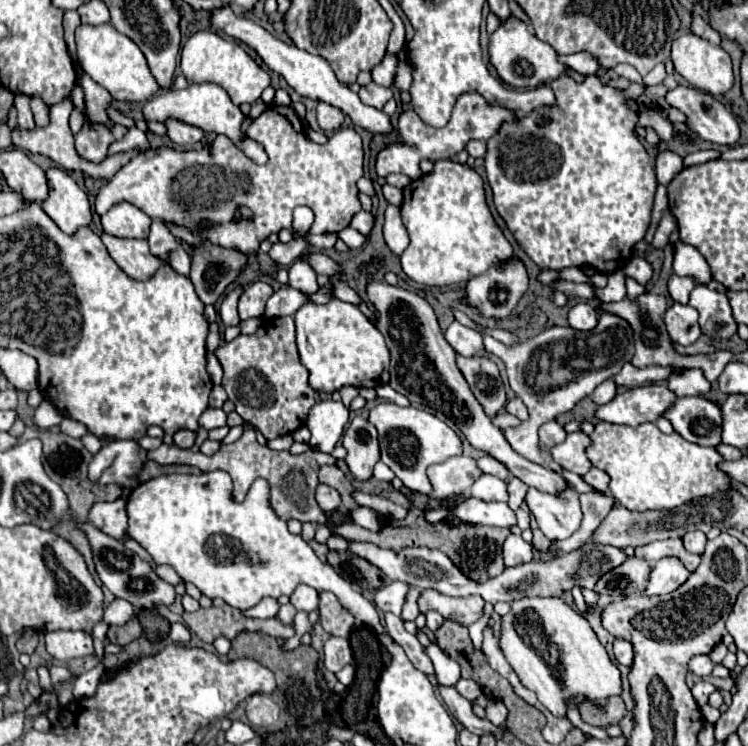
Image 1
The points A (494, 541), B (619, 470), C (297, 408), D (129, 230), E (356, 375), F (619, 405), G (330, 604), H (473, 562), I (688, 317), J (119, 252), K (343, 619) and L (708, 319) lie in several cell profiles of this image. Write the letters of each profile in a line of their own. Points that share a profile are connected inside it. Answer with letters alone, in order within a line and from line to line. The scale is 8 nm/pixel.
A H
B
C
D
E
F
G K
I
J
L

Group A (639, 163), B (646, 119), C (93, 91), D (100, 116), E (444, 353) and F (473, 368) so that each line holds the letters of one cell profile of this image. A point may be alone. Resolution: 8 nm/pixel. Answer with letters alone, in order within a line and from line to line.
A
B
C D
E
F

